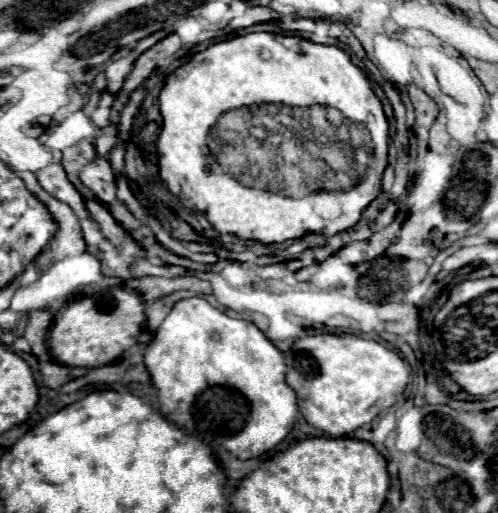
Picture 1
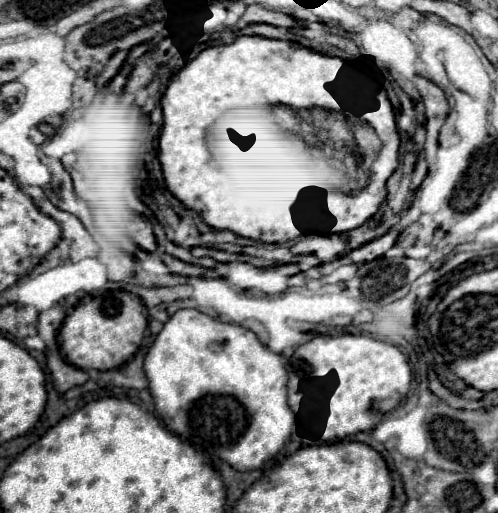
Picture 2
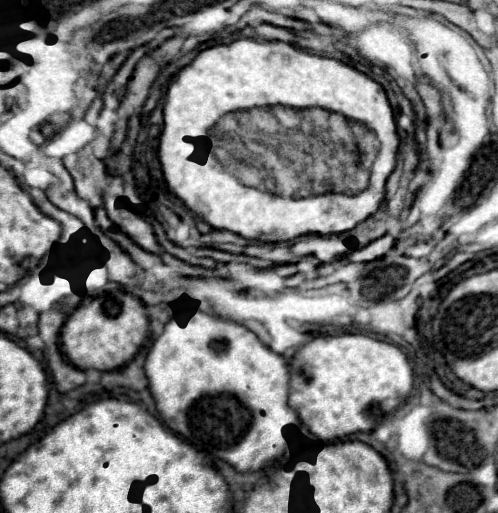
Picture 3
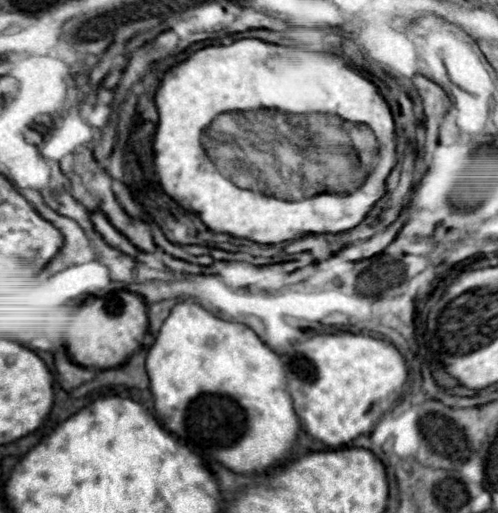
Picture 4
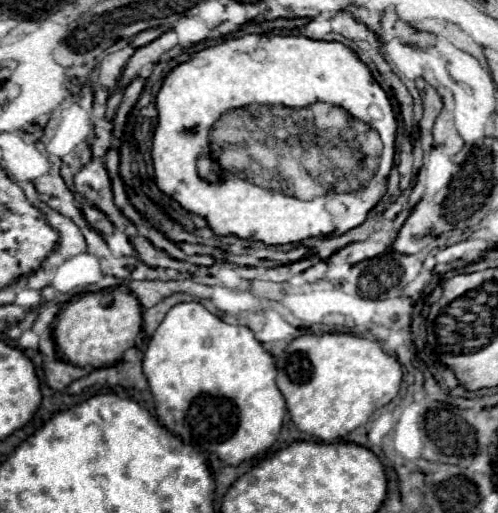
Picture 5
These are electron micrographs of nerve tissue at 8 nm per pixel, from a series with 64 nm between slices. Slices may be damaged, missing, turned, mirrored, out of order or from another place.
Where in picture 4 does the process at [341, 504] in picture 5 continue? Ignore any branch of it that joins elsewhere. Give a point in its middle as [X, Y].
[325, 503]

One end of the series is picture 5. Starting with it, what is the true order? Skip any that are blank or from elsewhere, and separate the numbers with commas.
5, 1, 4, 2, 3

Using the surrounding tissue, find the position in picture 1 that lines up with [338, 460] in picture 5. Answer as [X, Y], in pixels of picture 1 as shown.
[344, 455]

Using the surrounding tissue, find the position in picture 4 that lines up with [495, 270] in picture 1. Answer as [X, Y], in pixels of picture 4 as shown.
[493, 262]

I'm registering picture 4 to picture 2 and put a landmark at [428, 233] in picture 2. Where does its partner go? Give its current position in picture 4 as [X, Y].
[430, 230]

